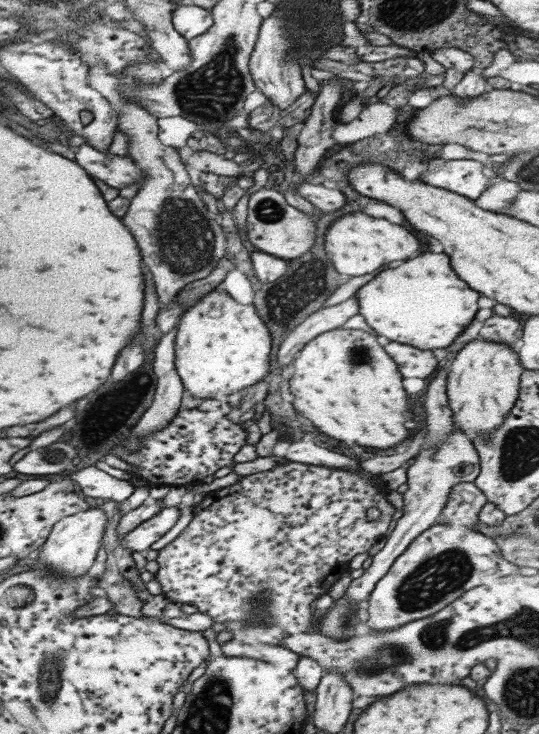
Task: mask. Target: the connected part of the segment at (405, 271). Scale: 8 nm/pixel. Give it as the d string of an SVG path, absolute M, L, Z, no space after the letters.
M432 251L386 267L355 293L359 314L378 335L429 351L456 341L476 316L479 295L452 270L447 254Z

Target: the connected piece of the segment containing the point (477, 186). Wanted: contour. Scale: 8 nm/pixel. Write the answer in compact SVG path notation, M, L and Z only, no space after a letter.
M432 157L426 161L426 170L420 179L474 201L488 188L489 180L497 177L495 174L485 174L483 168L482 163L472 159Z

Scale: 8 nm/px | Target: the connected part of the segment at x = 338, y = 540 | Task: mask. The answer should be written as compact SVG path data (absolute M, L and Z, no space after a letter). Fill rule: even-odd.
M288 461L274 466L272 470L264 472L255 472L254 474L241 477L238 482L232 483L224 488L216 489L206 493L202 501L193 507L193 518L191 522L183 529L175 540L169 545L158 550L159 556L156 562L160 569L155 574L155 580L163 588L163 594L169 601L190 604L194 609L198 608L197 613L202 616L212 618L213 622L224 622L227 625L226 630L231 630L233 637L244 644L276 644L281 645L281 640L285 636L298 633L316 633L317 622L322 618L323 611L314 609L311 604L318 600L322 594L326 594L346 572L349 572L349 564L352 559L361 553L368 552L378 540L382 539L388 528L394 525L393 516L394 506L386 499L388 489L381 479L372 479L369 481L362 473L356 471L347 471L330 468L327 466L316 466ZM368 508L378 508L381 517L376 521L366 519L366 510Z

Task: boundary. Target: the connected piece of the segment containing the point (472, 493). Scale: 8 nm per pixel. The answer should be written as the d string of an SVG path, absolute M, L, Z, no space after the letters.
M461 482L448 495L447 506L443 508L439 520L447 525L478 531L473 526L479 522L479 512L486 501L486 495L480 487L472 482Z

